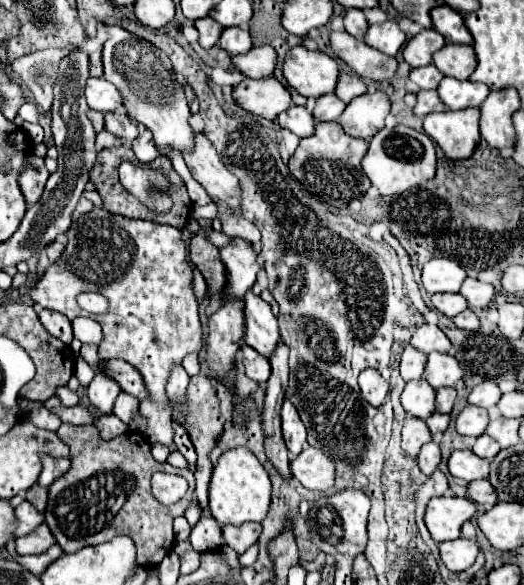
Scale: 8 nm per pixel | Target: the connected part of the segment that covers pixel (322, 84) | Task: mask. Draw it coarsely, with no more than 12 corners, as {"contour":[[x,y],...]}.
{"contour":[[303,45],[289,49],[283,75],[303,97],[335,89],[339,65]]}

